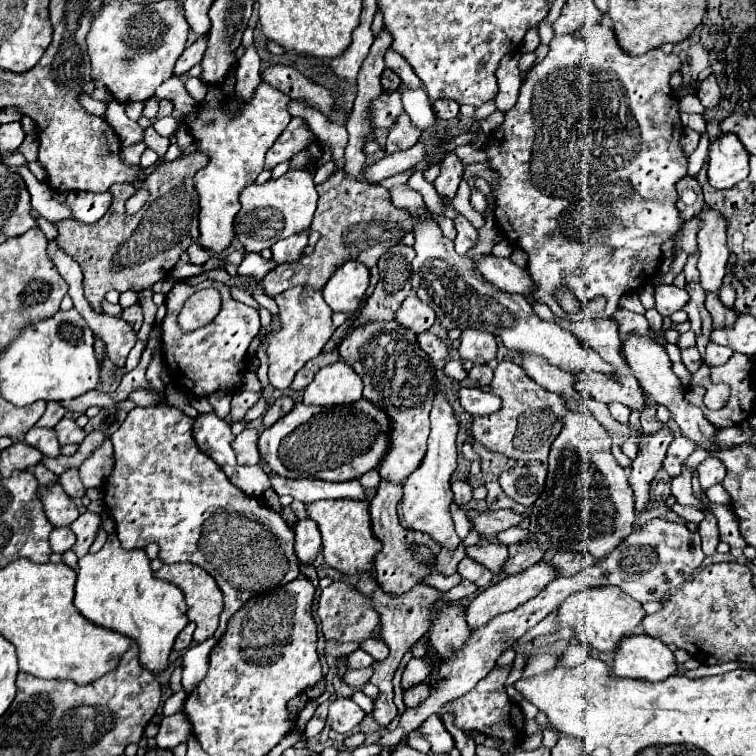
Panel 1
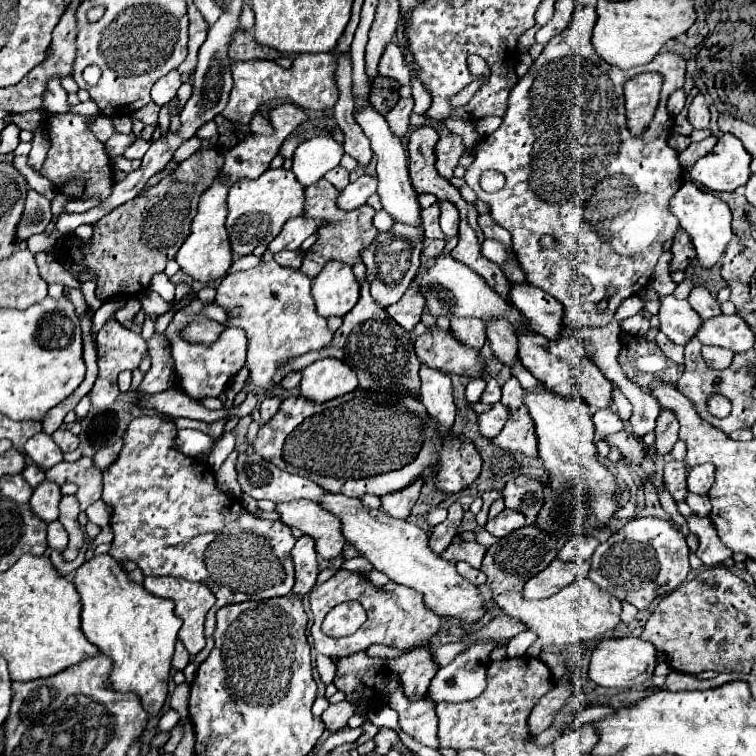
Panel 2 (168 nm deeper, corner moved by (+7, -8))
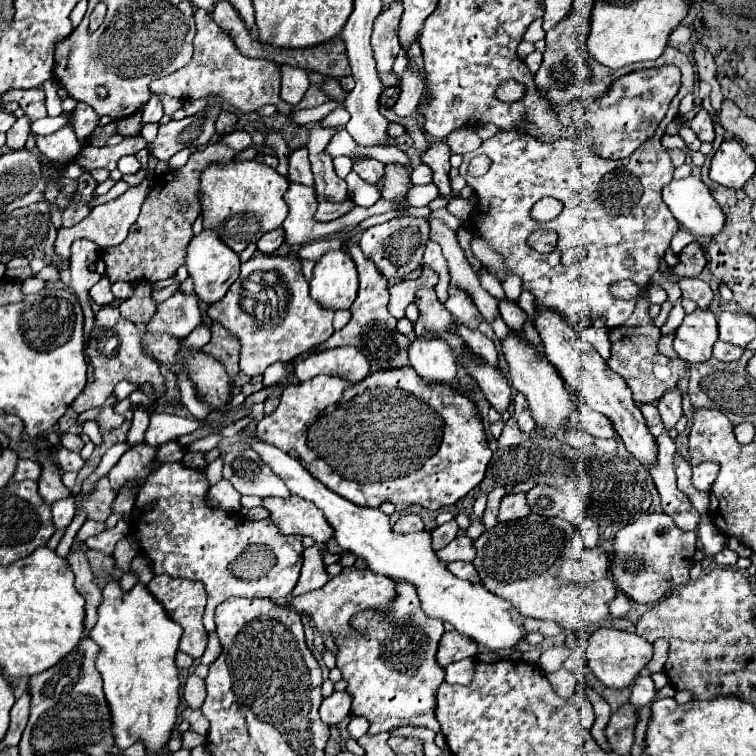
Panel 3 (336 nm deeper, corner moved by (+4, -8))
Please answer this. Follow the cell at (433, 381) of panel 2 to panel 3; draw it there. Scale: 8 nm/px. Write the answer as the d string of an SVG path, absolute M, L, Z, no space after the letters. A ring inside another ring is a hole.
M415 339L409 345L409 363L425 379L453 383L455 355L443 339Z

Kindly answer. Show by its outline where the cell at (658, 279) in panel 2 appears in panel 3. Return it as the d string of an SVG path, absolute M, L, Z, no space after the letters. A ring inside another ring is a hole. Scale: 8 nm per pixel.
M685 277L685 279L679 281L679 287L681 287L685 299L695 301L701 309L707 309L709 307L709 303L713 299L713 291L711 291L709 283L705 283L701 279L687 279Z

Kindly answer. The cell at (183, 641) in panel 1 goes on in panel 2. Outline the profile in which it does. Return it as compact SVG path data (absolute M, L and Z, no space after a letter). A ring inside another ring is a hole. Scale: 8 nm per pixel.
M176 641L176 651L174 651L174 659L172 659L172 667L182 671L186 665L190 663L190 653L186 651L182 641Z

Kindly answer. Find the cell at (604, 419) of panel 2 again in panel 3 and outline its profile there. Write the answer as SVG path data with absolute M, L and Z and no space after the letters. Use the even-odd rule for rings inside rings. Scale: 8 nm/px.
M585 411L579 419L579 429L583 429L585 433L593 435L593 437L603 437L603 439L609 439L609 437L615 437L615 429L611 425L611 421L597 413L597 411Z

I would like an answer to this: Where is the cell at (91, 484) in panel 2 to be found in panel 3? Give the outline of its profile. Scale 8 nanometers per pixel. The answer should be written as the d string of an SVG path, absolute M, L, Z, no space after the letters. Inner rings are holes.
M105 477L95 485L95 491L87 499L77 495L77 507L83 507L89 513L89 519L107 521L107 517L111 515L115 497L117 497L117 493L111 489L109 479Z

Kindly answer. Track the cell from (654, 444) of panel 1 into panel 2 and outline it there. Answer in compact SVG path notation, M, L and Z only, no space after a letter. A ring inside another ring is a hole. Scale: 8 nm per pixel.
M660 409L660 417L656 421L656 441L654 441L654 455L656 457L664 457L672 451L672 445L678 441L678 421L676 417L666 411Z

